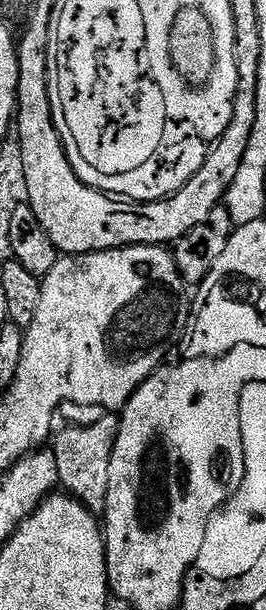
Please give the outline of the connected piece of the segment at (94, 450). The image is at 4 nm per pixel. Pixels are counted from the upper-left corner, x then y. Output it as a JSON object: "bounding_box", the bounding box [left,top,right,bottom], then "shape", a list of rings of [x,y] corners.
{"bounding_box":[50,420,116,514],"shape":[[[100,420],[97,424],[88,424],[85,428],[64,428],[55,433],[50,451],[56,457],[60,484],[69,496],[75,496],[81,504],[93,514],[103,513],[108,489],[110,472],[110,454],[116,441],[116,429],[110,423]]]}

